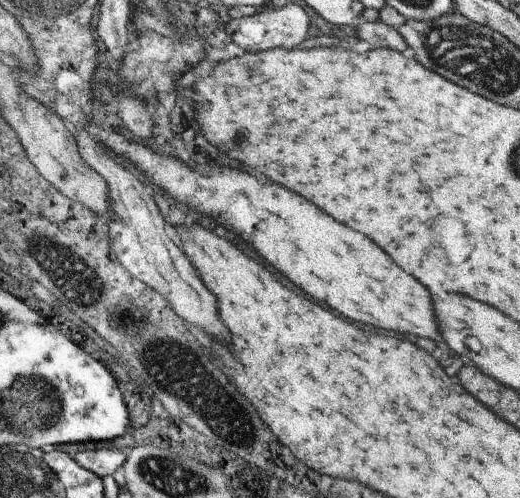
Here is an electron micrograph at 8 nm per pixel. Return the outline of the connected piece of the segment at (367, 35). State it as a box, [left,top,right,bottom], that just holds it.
[357,21,408,52]

